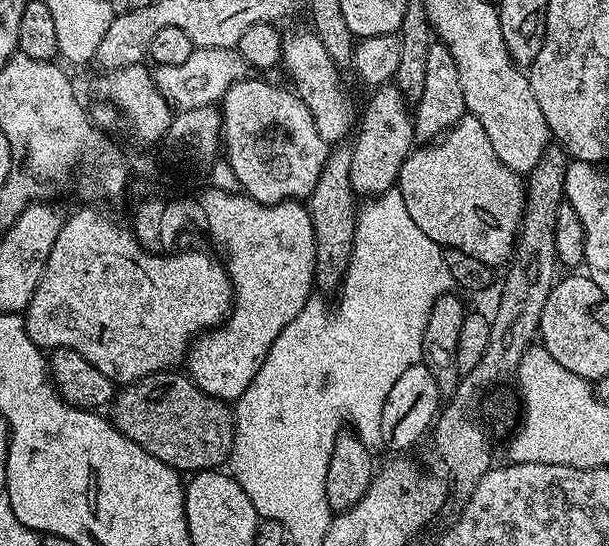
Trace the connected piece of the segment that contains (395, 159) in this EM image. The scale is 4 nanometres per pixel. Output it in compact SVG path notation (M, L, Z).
M392 85L376 88L372 92L365 112L360 112L355 134L351 139L353 153L351 155L351 189L354 196L376 197L385 191L394 190L397 174L415 147L413 134L413 116L410 104Z

